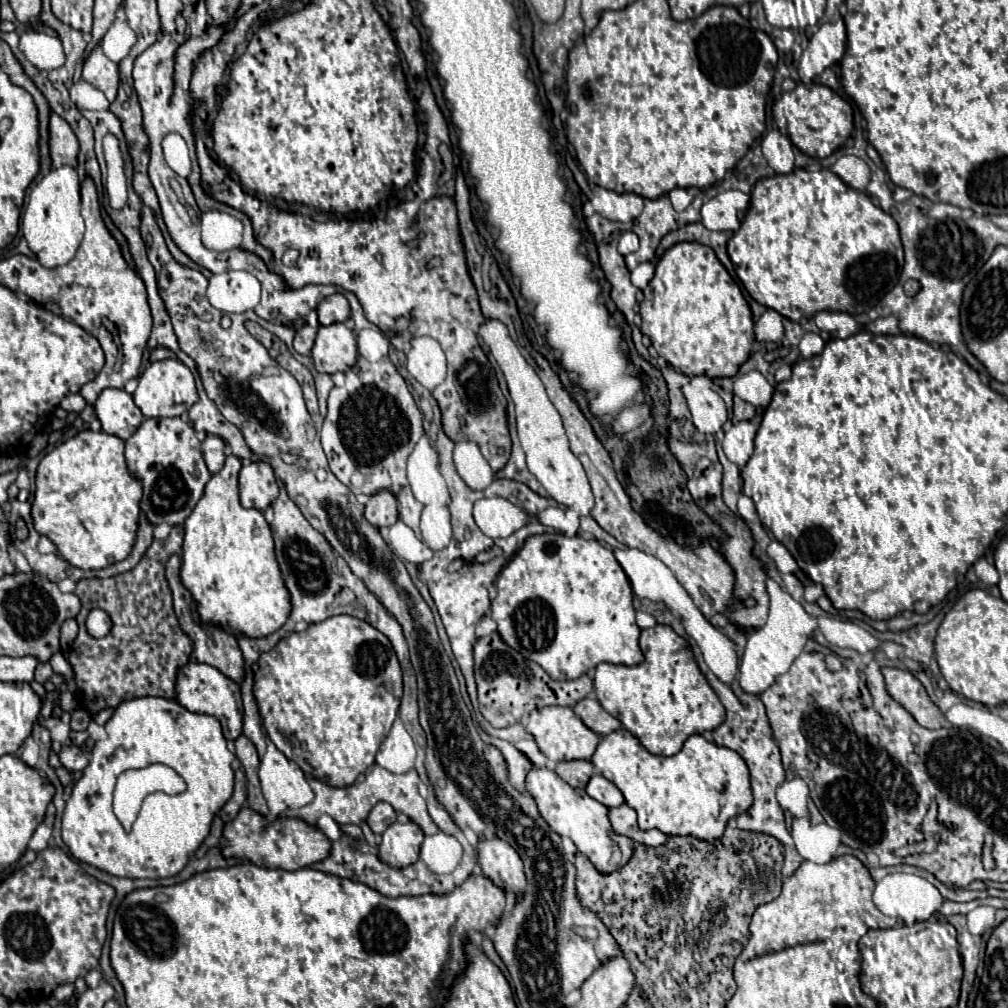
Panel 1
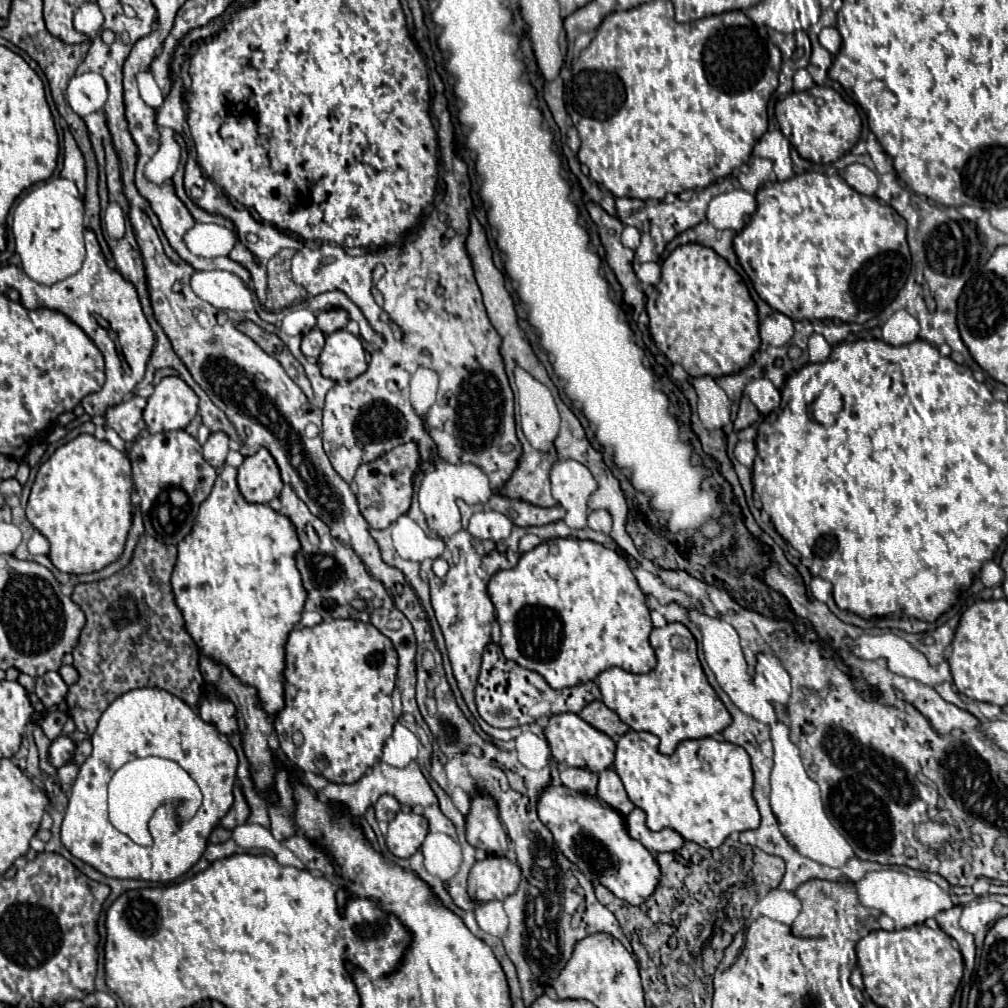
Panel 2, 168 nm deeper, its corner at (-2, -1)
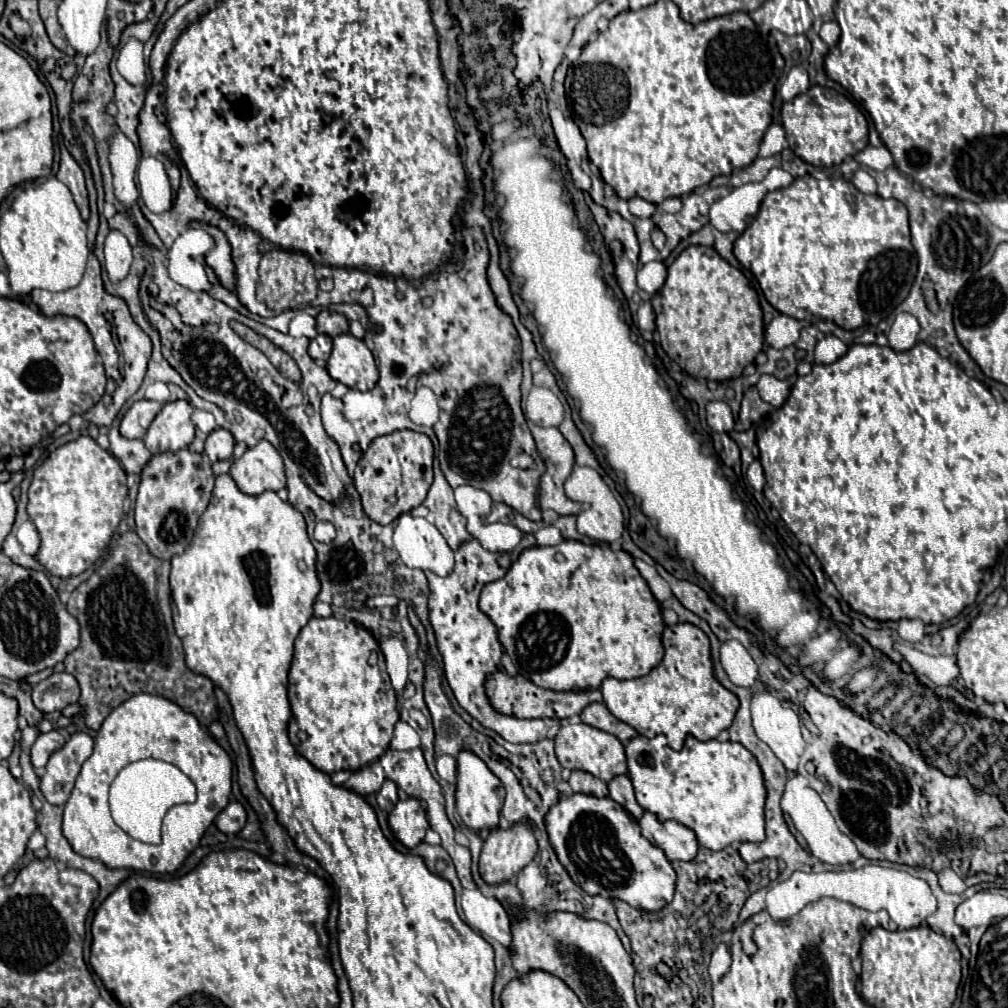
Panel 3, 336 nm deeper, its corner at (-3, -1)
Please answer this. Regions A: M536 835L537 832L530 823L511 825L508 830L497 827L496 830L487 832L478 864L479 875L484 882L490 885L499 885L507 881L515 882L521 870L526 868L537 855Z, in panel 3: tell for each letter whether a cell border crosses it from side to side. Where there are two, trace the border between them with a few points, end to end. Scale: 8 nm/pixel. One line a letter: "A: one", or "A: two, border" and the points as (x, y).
A: one

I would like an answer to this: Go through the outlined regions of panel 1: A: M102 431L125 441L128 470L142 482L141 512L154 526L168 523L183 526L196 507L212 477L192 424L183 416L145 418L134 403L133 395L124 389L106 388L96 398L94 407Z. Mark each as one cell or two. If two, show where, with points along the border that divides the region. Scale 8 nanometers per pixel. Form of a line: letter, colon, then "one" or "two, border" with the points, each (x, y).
A: two, border (144, 417), (135, 429), (125, 441)

